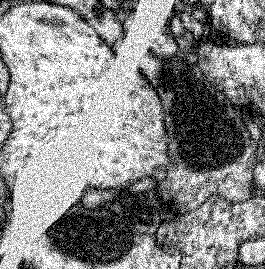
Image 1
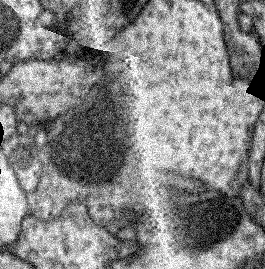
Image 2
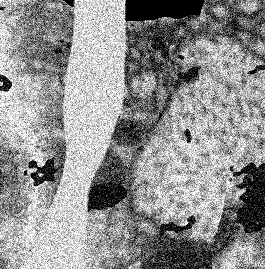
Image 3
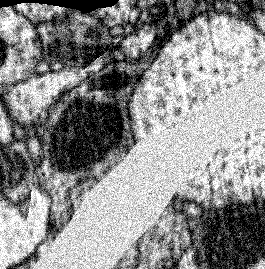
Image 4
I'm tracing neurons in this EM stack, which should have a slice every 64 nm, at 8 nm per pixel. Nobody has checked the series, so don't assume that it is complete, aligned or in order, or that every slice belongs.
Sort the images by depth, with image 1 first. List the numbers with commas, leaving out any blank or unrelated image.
1, 2, 3, 4

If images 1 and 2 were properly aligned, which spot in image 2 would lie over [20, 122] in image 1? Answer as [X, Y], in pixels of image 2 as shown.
[247, 120]

